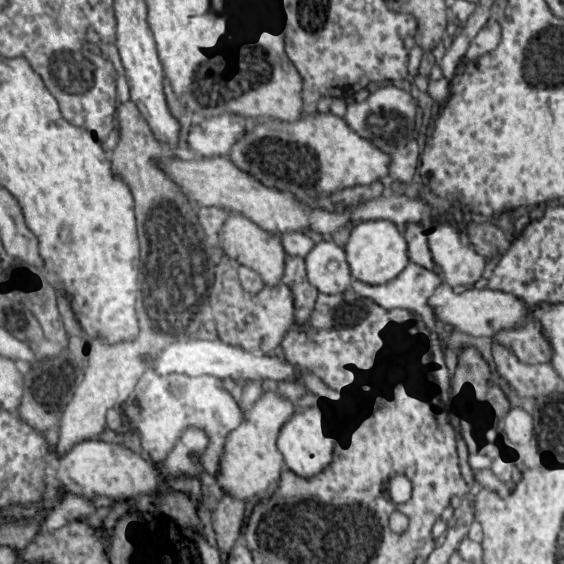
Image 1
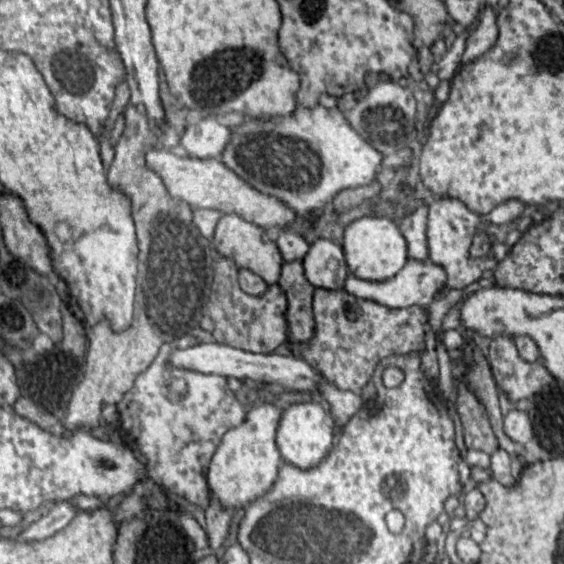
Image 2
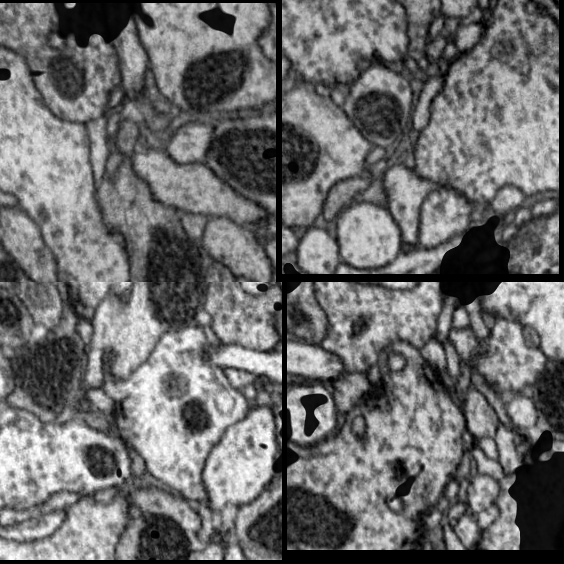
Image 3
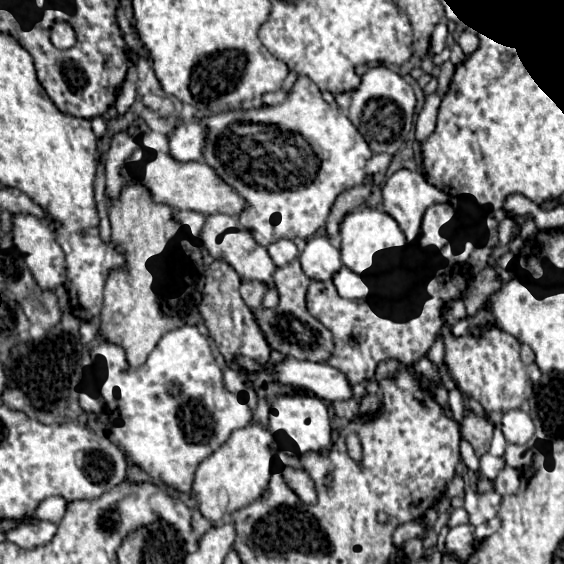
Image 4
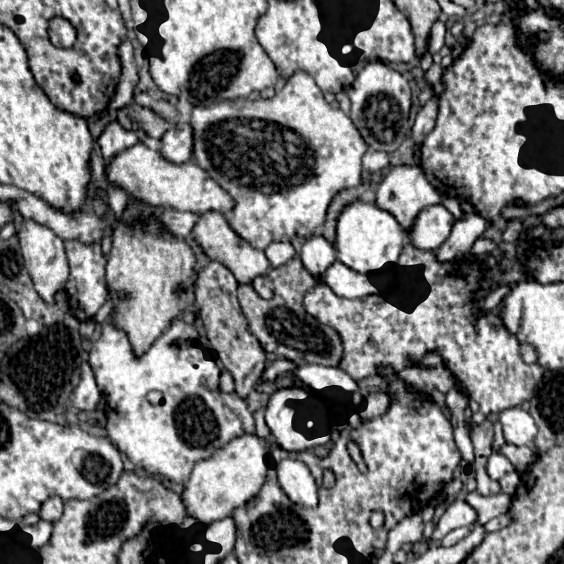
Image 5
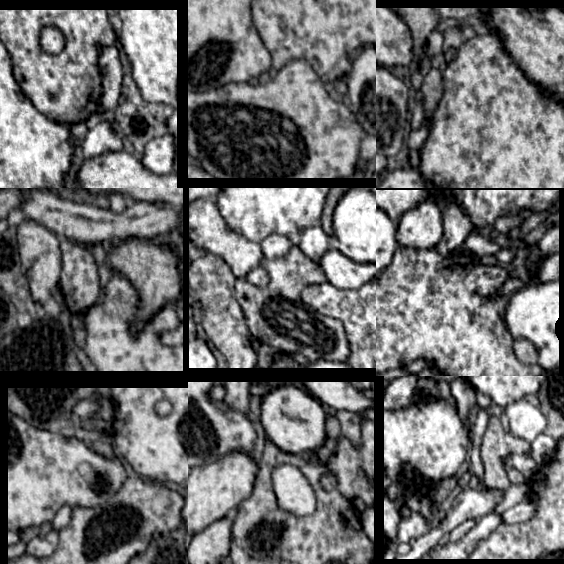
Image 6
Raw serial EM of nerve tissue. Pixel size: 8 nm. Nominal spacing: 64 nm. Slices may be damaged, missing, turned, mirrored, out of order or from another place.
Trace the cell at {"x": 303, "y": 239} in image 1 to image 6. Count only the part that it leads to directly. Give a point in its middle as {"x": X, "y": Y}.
{"x": 276, "y": 246}

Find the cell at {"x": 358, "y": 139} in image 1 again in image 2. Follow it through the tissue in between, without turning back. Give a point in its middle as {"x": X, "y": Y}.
{"x": 305, "y": 160}

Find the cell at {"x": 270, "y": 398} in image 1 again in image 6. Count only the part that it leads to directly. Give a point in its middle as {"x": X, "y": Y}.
{"x": 212, "y": 493}

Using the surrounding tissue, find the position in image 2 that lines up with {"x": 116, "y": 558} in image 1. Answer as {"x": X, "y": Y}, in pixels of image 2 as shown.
{"x": 116, "y": 558}

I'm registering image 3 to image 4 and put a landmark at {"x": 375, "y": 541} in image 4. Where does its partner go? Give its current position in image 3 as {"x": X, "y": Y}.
{"x": 380, "y": 526}

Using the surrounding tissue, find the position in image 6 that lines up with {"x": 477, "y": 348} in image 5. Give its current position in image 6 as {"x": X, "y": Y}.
{"x": 472, "y": 349}

